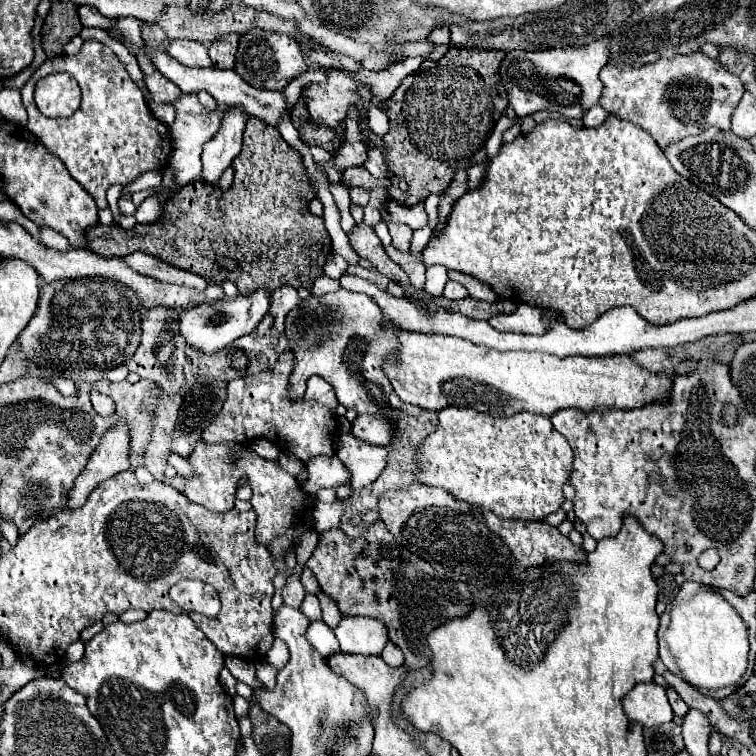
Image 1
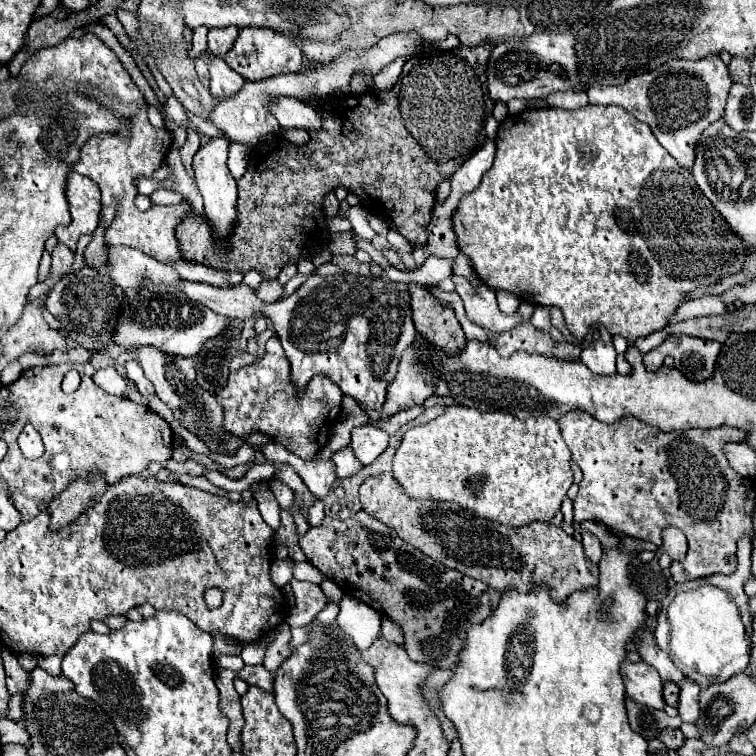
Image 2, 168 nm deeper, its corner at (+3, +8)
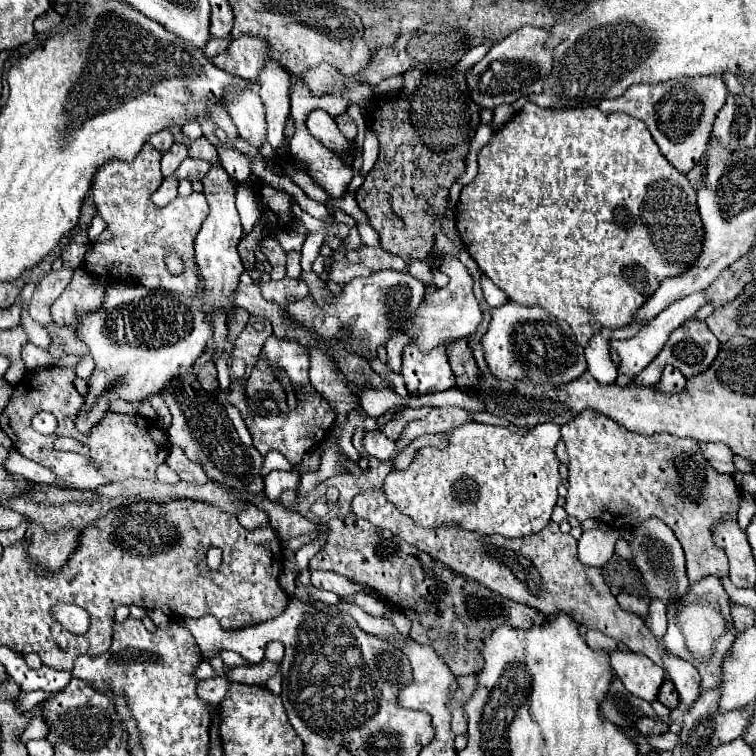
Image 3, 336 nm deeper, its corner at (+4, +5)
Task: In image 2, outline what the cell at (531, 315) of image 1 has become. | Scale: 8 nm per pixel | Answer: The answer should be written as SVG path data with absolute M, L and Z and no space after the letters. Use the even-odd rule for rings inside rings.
M452 274L452 280L456 284L456 292L460 294L466 310L466 318L478 326L482 326L488 332L500 334L508 328L516 326L520 322L520 316L504 316L498 310L494 290L486 284L480 284L480 288L474 288L468 278Z

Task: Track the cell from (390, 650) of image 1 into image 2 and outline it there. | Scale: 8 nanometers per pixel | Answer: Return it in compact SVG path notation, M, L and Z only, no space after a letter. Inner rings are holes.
M382 616L382 636L384 636L386 640L398 642L398 644L402 644L402 642L404 642L402 628L400 628L400 626L396 626L396 622L394 622L394 620L390 620L390 618L386 618L386 616Z

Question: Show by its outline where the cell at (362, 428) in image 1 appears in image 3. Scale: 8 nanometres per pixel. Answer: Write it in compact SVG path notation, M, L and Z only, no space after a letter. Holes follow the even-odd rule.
M413 343L403 347L401 375L409 395L419 397L427 393L441 393L455 387L455 375L449 367L445 345L431 349L429 353L419 351Z

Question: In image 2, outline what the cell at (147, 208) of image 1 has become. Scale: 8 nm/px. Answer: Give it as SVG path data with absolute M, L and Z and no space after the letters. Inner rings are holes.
M156 190L152 192L152 204L180 204L184 200L184 196L180 192L172 192L172 190Z

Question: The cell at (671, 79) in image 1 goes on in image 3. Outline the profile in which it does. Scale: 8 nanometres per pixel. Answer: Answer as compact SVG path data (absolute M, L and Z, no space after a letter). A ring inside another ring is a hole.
M699 75L691 79L671 79L667 83L631 85L621 97L599 103L603 113L621 111L643 121L659 145L665 159L681 173L691 171L707 149L715 115L727 99L727 85L721 75Z

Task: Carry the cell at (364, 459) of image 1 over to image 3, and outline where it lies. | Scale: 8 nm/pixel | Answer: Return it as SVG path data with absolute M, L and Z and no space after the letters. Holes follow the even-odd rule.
M367 431L361 441L367 457L375 457L379 461L387 461L395 455L395 441L383 435L381 431Z

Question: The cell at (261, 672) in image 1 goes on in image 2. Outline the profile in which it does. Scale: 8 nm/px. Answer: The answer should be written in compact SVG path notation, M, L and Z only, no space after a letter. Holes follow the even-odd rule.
M282 622L276 630L274 630L276 638L274 642L266 648L266 656L264 656L264 668L270 672L276 672L280 668L280 664L290 656L290 642L292 634L290 634L290 626L286 622Z

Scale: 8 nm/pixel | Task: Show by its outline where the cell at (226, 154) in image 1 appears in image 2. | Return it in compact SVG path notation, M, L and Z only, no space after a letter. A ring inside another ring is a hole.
M212 138L208 144L200 146L200 150L194 156L194 172L196 172L196 184L198 190L204 198L204 208L206 208L206 220L212 228L212 232L216 234L216 242L224 248L226 246L226 238L230 236L234 222L238 218L236 214L236 200L238 200L238 188L236 188L236 180L230 174L228 166L226 166L226 158L228 158L228 140L226 138Z

